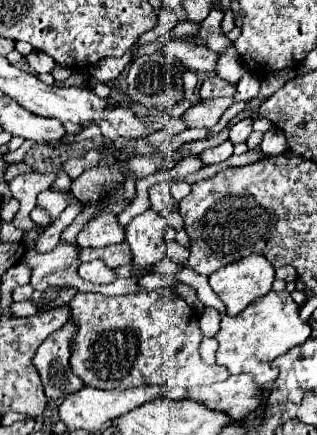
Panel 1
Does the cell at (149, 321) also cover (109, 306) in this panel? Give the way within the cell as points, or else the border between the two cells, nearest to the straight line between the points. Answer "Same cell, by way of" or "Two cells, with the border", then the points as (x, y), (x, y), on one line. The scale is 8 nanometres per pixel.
Same cell, by way of (126, 321)

